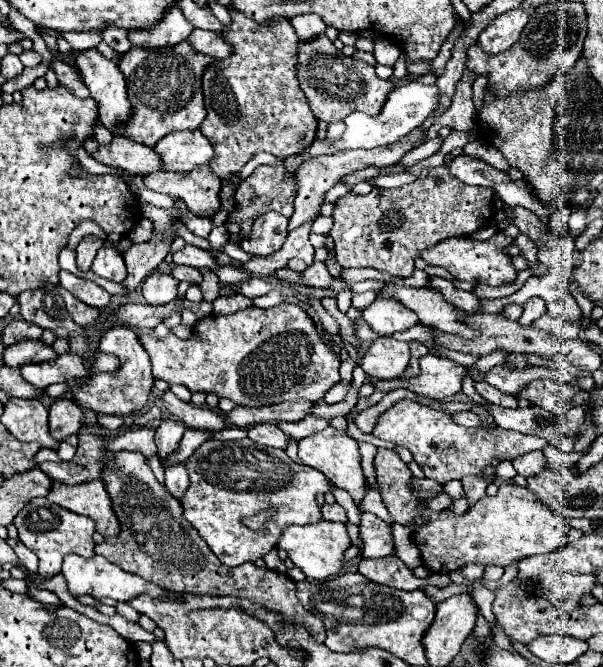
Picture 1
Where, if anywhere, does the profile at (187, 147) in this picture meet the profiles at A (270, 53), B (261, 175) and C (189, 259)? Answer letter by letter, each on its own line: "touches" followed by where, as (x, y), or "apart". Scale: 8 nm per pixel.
A: touches (211, 145)
B: apart
C: apart

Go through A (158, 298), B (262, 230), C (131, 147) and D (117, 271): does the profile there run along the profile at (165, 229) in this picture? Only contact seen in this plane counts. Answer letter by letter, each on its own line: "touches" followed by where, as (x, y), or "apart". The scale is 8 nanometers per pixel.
A: touches (147, 276)
B: apart
C: apart
D: touches (125, 267)

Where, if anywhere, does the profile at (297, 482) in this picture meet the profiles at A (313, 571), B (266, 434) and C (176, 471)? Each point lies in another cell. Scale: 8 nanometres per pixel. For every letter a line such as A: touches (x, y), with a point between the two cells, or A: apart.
A: touches (294, 524)
B: touches (264, 445)
C: touches (188, 479)

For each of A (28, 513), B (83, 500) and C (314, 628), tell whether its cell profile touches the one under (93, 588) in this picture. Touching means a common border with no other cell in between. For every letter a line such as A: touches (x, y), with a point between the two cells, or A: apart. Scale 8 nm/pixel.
A: touches (77, 555)
B: apart
C: touches (132, 573)

